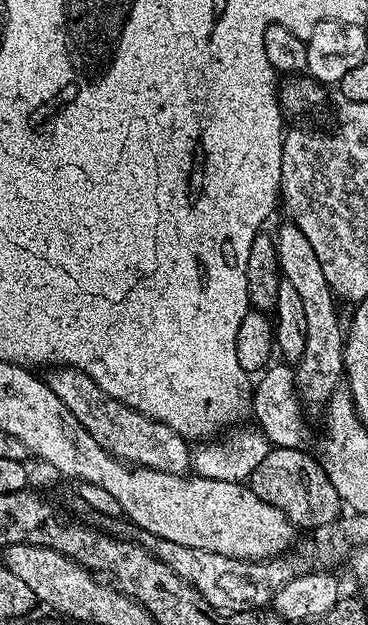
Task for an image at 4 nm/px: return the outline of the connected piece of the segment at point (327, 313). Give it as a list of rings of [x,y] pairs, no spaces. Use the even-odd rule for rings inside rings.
[[[287,222],[280,229],[275,229],[274,239],[283,279],[294,282],[294,287],[302,298],[302,306],[306,310],[306,350],[304,357],[294,368],[296,386],[306,400],[319,400],[320,405],[324,406],[327,405],[332,392],[337,389],[339,384],[336,383],[342,380],[344,372],[342,324],[340,328],[339,322],[336,321],[337,301],[322,274],[318,254],[314,254],[314,246],[310,246],[310,240],[299,225]]]

